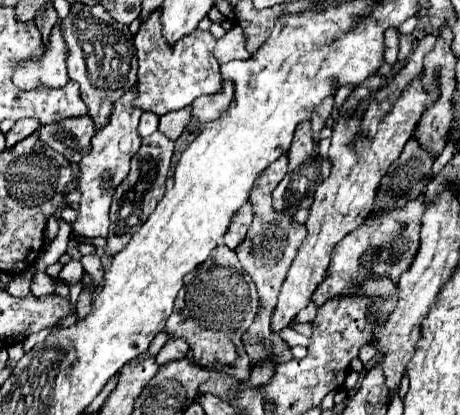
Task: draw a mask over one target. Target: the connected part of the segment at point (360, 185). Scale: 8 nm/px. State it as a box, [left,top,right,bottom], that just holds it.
[272,80,436,332]

